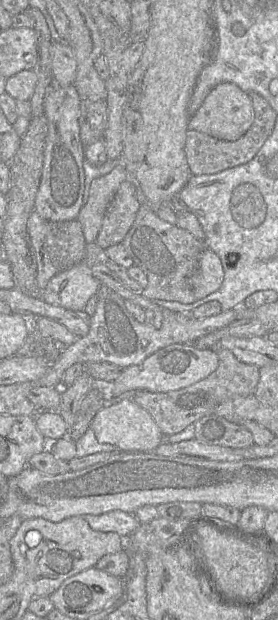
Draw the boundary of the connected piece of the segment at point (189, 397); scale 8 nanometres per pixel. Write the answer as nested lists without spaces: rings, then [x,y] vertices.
[[[226,348],[214,349],[219,359],[218,367],[208,377],[176,391],[135,391],[132,400],[149,412],[164,436],[179,433],[200,418],[214,414],[216,407],[224,401],[254,394],[260,378],[259,367],[238,360]]]

